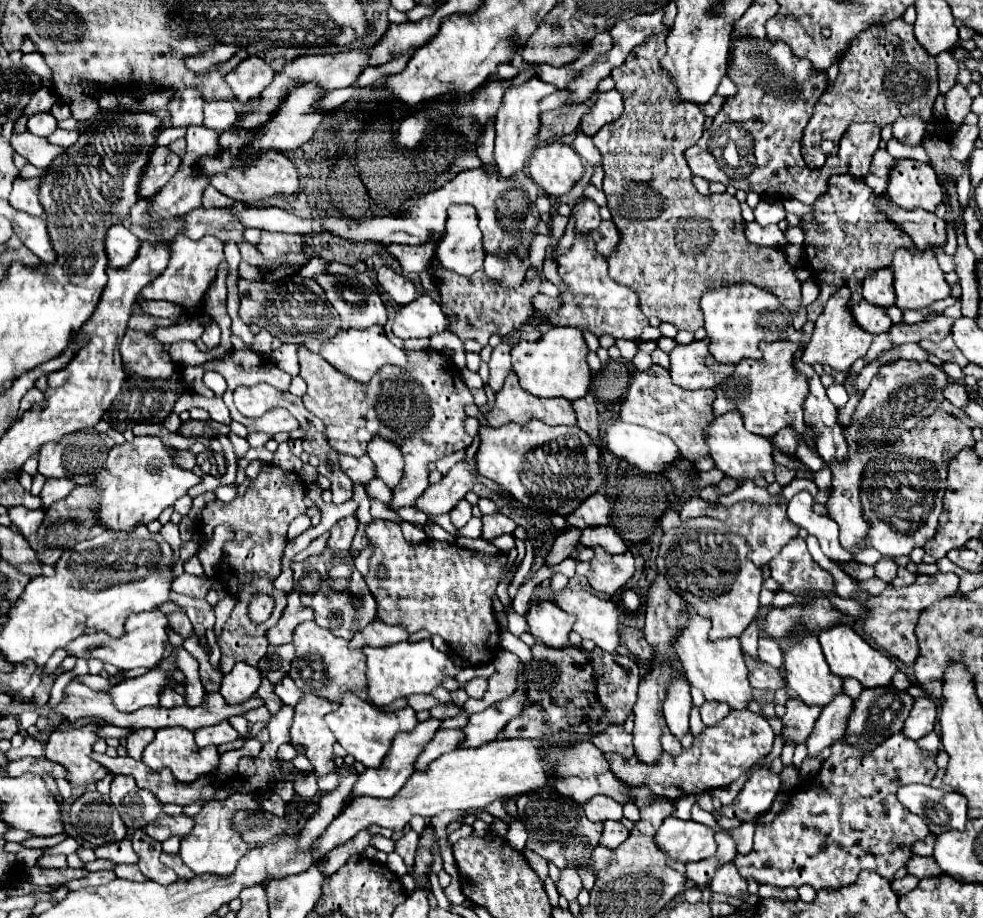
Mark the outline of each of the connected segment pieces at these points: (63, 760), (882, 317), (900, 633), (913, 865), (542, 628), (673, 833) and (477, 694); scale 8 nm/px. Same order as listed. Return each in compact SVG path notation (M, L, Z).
M62 721L62 725L50 733L44 747L46 759L64 765L70 783L92 783L108 775L108 771L100 769L100 765L90 757L92 745L100 739L100 727L100 723L74 727L70 721Z
M862 301L858 305L854 305L852 309L852 315L854 315L854 321L866 331L866 333L882 333L882 331L888 331L892 327L892 321L890 317L884 313L884 307L874 307L870 305L868 301Z
M936 573L936 575L918 575L918 579L912 583L912 585L906 585L906 587L892 587L888 585L880 595L876 595L870 603L862 603L864 607L868 607L872 611L872 615L868 619L864 619L864 629L866 633L890 655L898 657L902 663L906 665L912 665L914 663L914 657L918 657L918 643L916 643L916 637L914 637L914 627L916 627L916 621L920 617L920 613L926 609L929 605L934 604L950 595L954 595L958 591L958 575L956 573Z
M910 857L910 861L906 863L908 873L916 875L918 879L926 879L926 877L938 877L942 873L942 869L938 869L938 863L934 861L934 857Z
M538 601L526 613L530 633L538 643L548 647L566 647L570 631L574 627L574 615L562 611L554 601Z
M666 817L666 821L656 831L654 841L670 857L682 863L712 857L716 849L712 827L676 817Z
M474 677L472 681L466 683L466 693L474 699L480 699L486 693L486 689L488 689L488 679L484 677Z

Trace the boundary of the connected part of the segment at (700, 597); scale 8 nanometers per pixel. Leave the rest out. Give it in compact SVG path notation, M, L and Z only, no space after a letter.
M690 519L682 521L678 527L666 531L660 541L660 551L656 557L658 571L666 573L670 587L674 591L680 591L680 595L698 611L698 615L710 619L712 631L710 639L722 639L722 637L740 637L742 631L756 619L760 611L760 589L762 589L762 571L748 559L748 547L742 539L738 539L730 529L724 527L718 519Z

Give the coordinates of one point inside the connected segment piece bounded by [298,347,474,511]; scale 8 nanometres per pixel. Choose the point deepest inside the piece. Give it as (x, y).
(422, 406)

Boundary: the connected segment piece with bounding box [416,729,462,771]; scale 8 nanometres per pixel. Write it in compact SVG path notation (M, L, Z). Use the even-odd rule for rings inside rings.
M436 731L432 741L422 749L422 753L416 759L416 771L428 769L428 765L438 759L444 753L450 753L458 747L458 741L462 739L462 731Z

